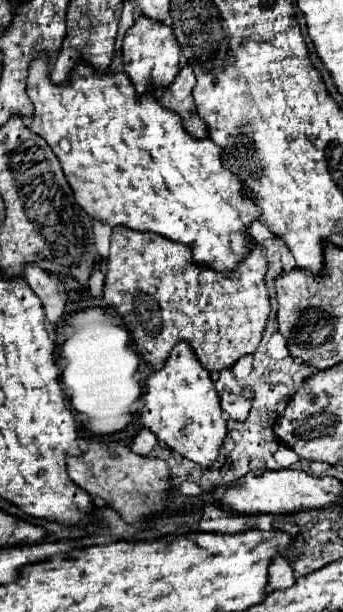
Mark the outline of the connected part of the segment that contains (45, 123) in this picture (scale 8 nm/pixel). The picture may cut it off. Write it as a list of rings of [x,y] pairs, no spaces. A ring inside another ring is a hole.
[[[40,54],[32,60],[28,74],[28,96],[34,104],[34,118],[28,120],[28,128],[42,136],[58,156],[66,180],[74,192],[76,202],[88,212],[90,218],[108,224],[110,228],[126,226],[138,232],[154,232],[166,236],[172,242],[190,246],[192,262],[198,266],[212,266],[218,272],[232,272],[238,262],[248,256],[252,238],[250,224],[260,218],[256,204],[240,192],[240,180],[224,166],[220,148],[210,140],[194,140],[182,126],[176,112],[166,110],[148,92],[136,98],[132,82],[124,72],[98,74],[88,64],[76,64],[68,84],[52,84],[48,78],[50,60]],[[68,140],[70,150],[62,150],[60,142]]]

